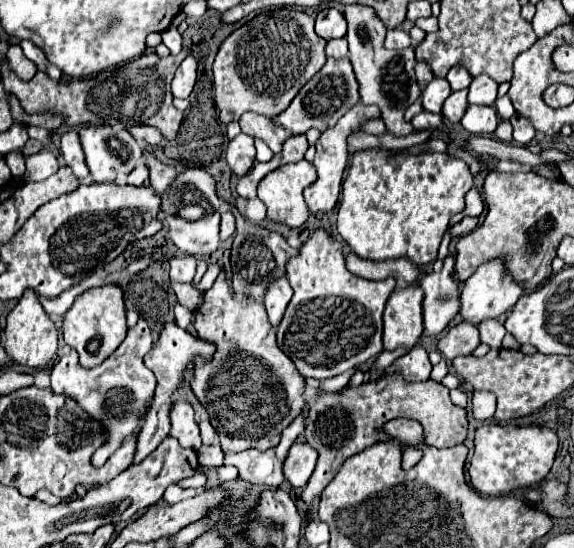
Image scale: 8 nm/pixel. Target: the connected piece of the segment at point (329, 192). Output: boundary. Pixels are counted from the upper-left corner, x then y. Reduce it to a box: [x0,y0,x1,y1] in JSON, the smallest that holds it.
[304,105,380,213]

